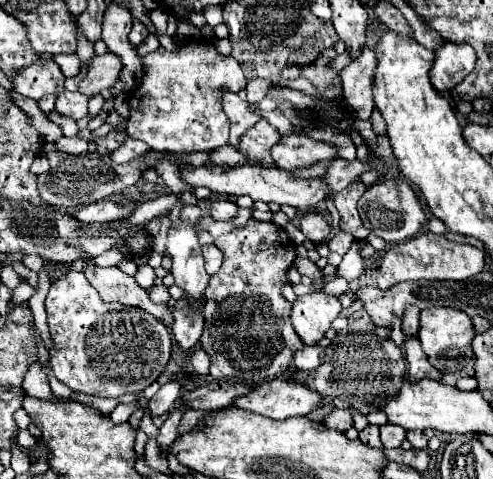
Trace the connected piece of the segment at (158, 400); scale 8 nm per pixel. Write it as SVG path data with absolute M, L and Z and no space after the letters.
M166 382L164 386L160 386L160 390L148 402L148 412L152 416L168 414L174 408L174 402L178 398L180 398L180 384L178 382Z

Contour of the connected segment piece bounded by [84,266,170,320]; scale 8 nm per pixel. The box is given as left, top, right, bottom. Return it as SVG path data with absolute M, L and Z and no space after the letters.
M88 266L84 270L84 276L90 280L90 284L100 292L102 300L106 300L106 302L120 302L126 306L142 308L158 320L162 320L166 314L170 314L168 306L158 306L152 300L148 300L146 290L142 290L132 276L120 272L116 266L112 266L112 268Z

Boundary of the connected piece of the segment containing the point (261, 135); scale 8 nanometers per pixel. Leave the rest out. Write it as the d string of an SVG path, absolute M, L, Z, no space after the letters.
M262 118L258 124L254 124L254 128L244 132L244 136L240 138L238 150L244 154L246 160L264 164L266 168L274 168L270 150L274 144L278 144L278 140L280 140L278 130L274 130L274 126L270 126L268 120Z

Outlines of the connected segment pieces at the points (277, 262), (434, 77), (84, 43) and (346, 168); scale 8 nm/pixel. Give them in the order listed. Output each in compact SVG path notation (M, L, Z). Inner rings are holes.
M250 220L246 228L216 238L214 246L222 250L224 262L206 288L204 334L200 338L202 348L210 356L210 376L214 380L242 380L252 384L266 378L276 378L290 368L294 352L298 352L298 348L304 348L302 340L298 340L298 334L290 324L292 304L280 294L282 286L288 282L286 272L296 258L294 244L280 226L272 222Z
M444 42L434 50L434 64L430 68L430 82L438 92L448 92L474 70L476 52L470 44Z
M78 38L78 50L76 50L76 54L78 54L78 58L80 58L82 62L88 62L88 60L94 56L94 44L88 42L88 40Z
M344 158L334 160L328 166L328 176L326 176L326 182L328 182L330 192L340 192L342 188L346 188L354 180L358 180L358 176L364 174L366 170L370 170L370 164L364 164L358 158L352 160L352 162L350 160L344 160Z

